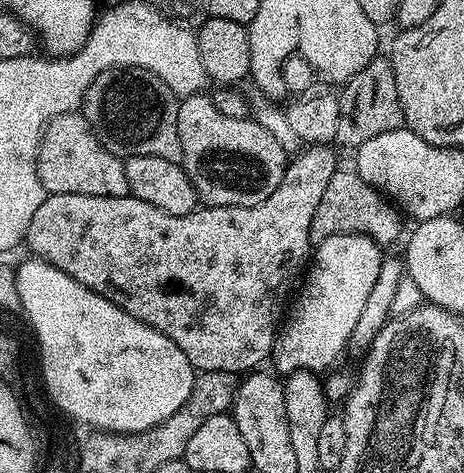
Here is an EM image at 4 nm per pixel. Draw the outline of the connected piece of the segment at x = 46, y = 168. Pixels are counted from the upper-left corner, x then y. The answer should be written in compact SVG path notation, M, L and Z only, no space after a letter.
M68 113L49 120L39 136L35 172L43 188L52 195L81 193L121 197L129 192L123 159L99 144L99 139L82 113Z

